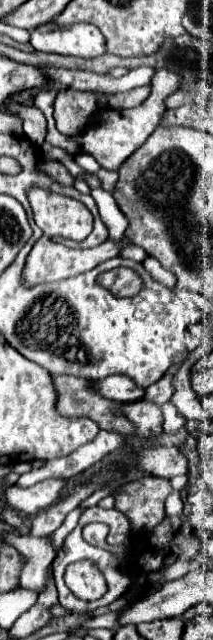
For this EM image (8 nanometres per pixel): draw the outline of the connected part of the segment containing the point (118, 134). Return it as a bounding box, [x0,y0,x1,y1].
[35,70,181,170]

